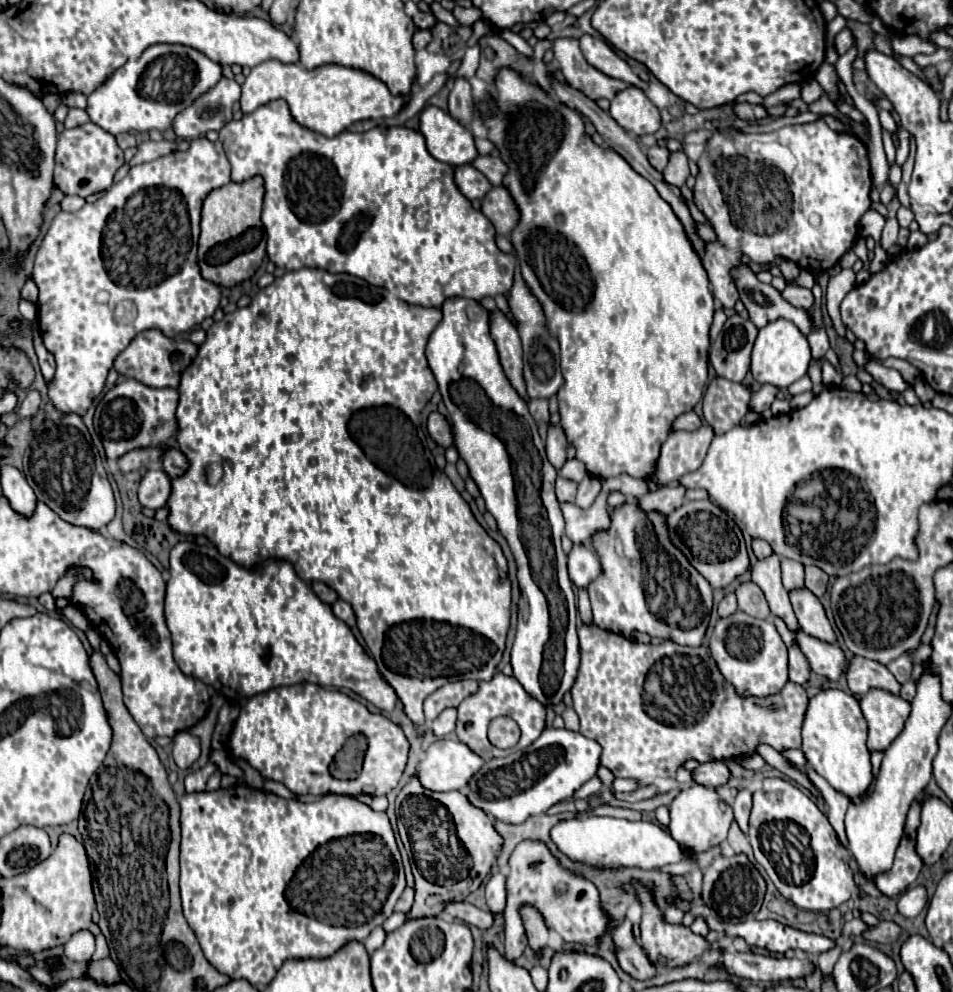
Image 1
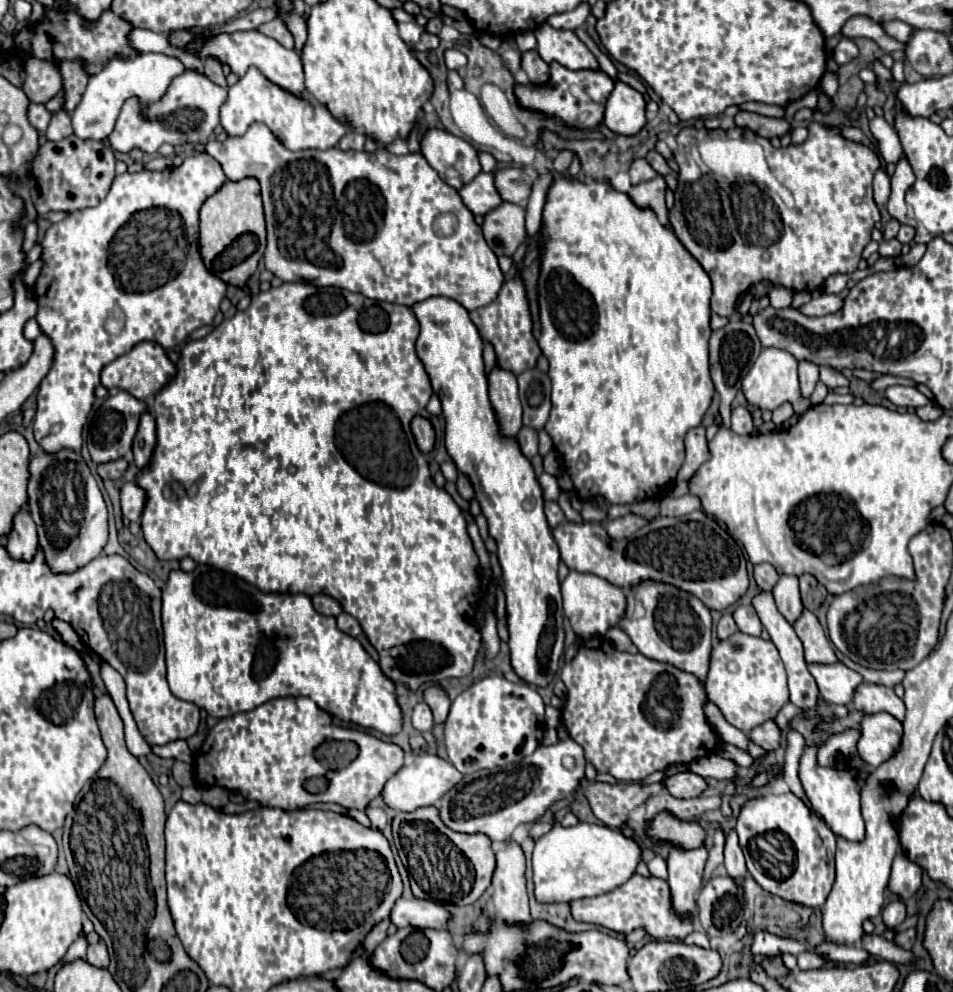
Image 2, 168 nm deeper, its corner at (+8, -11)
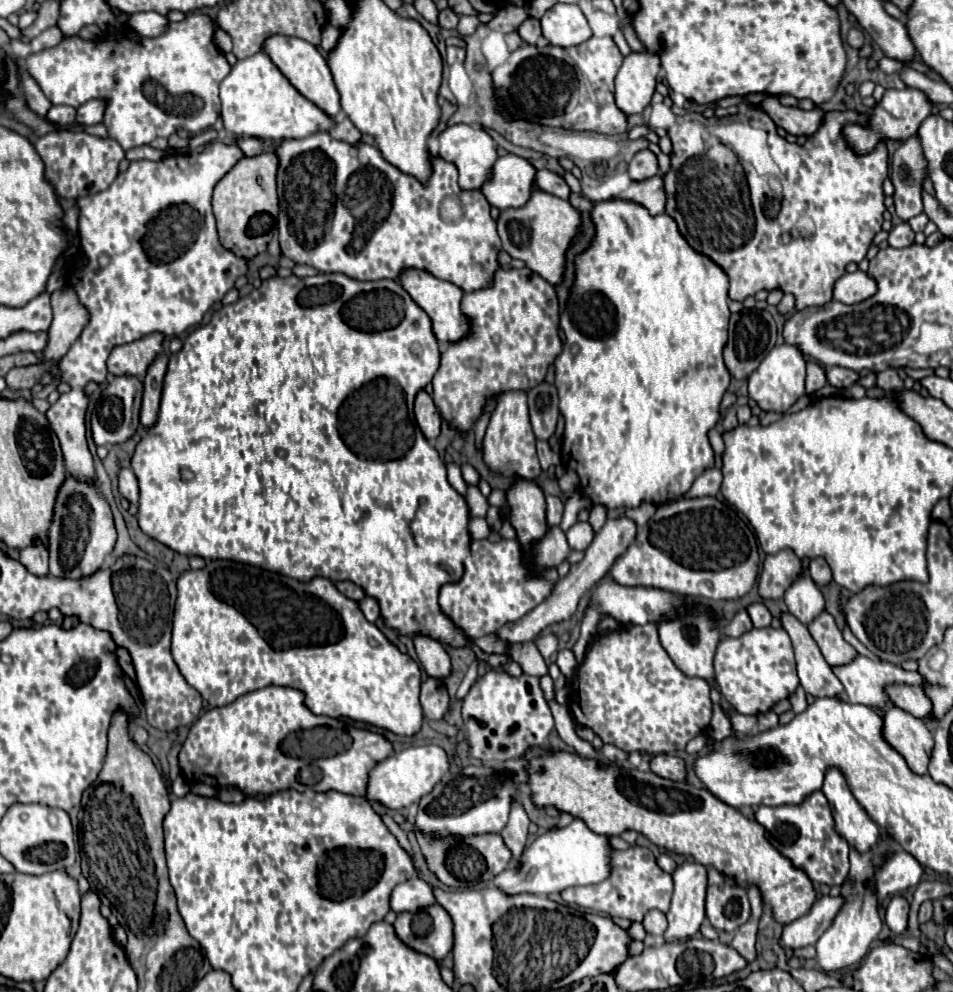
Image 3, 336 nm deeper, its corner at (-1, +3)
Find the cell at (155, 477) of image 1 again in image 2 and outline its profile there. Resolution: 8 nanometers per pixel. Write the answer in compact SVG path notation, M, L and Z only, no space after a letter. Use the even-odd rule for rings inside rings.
M127 482L121 488L121 510L123 516L131 522L137 522L141 518L143 506L145 506L145 490L139 488L135 482Z

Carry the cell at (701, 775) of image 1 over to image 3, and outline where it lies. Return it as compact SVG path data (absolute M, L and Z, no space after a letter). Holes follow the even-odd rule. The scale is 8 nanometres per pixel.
M658 754L650 760L650 768L654 774L668 778L668 780L676 780L676 782L684 782L686 780L686 764L682 758L678 756L670 756L670 754Z

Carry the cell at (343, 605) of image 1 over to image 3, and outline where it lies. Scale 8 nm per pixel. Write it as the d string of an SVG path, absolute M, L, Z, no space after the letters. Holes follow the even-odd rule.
M366 596L366 598L362 598L362 600L358 602L358 606L360 606L360 610L362 610L362 614L366 616L368 622L376 622L376 620L378 620L380 608L378 608L378 602L376 602L374 598Z

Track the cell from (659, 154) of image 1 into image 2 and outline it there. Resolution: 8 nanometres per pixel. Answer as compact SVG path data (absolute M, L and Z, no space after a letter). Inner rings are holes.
M639 158L639 160L633 160L633 164L629 168L629 176L631 176L631 184L641 184L641 182L653 180L657 176L657 172L647 164L647 160Z

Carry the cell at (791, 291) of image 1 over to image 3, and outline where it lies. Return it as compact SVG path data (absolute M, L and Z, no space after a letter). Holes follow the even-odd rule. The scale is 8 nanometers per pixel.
M858 270L854 274L844 274L842 278L838 278L832 296L842 304L856 304L870 298L874 292L876 292L876 282L868 278L866 272Z

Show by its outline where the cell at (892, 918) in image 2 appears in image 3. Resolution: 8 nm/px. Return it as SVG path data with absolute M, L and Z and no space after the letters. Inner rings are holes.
M894 896L886 908L886 924L890 926L892 932L902 934L906 932L906 922L908 922L908 912L910 912L910 904L904 896Z

